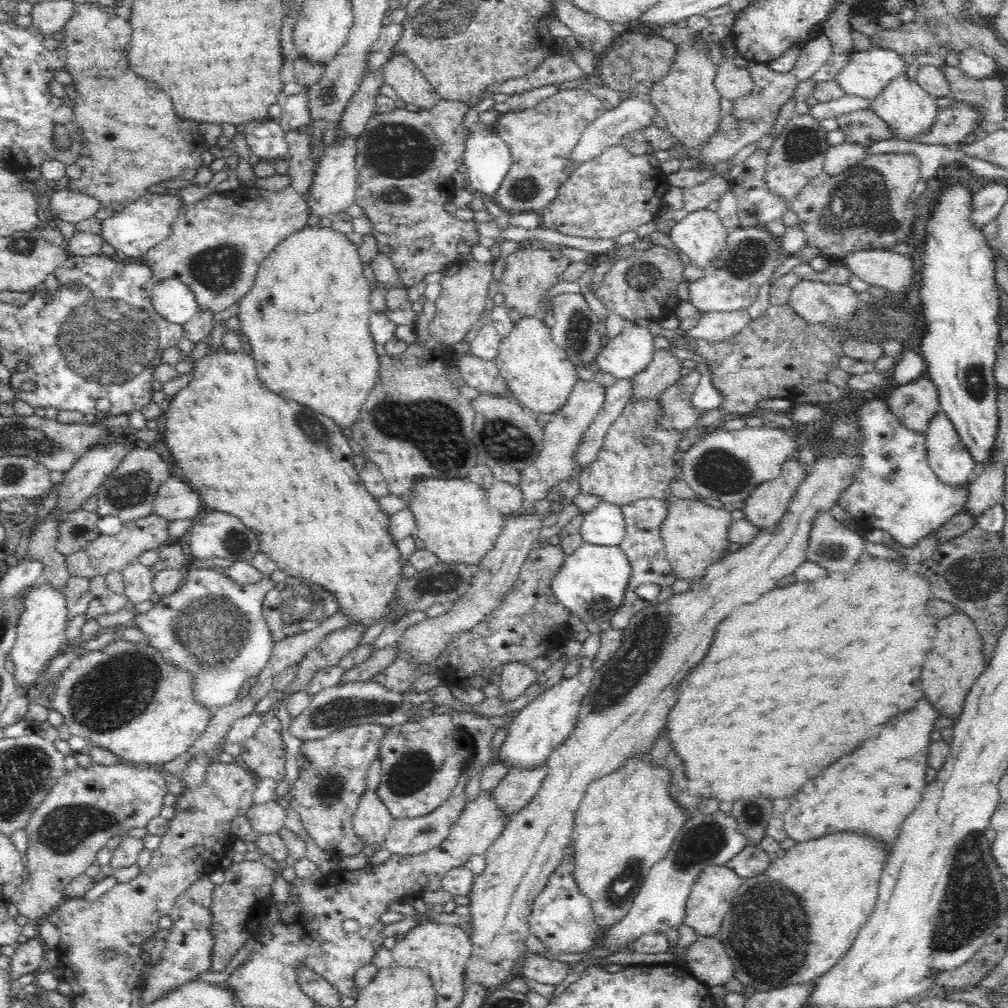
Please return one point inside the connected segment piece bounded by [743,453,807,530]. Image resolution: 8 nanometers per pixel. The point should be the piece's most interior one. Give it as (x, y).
(767, 504)

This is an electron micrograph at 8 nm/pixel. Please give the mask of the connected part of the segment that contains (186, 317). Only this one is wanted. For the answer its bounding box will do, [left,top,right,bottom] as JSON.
[151,280,198,324]

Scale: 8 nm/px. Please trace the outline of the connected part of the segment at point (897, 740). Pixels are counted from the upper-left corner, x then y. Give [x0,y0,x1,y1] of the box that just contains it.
[781,698,937,843]

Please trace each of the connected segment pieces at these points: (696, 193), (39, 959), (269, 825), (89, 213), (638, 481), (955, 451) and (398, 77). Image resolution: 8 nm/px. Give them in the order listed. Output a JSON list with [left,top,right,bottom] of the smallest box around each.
[[683,174,730,213],[8,936,45,982],[245,798,287,834],[50,188,100,225],[577,398,684,507],[924,407,976,484],[382,52,442,109]]

